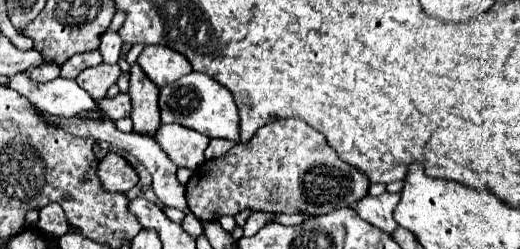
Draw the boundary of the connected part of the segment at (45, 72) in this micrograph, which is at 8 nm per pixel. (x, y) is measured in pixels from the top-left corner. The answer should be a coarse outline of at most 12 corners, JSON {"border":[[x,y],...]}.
{"border":[[57,64],[25,70],[35,82],[49,82],[59,76]]}

